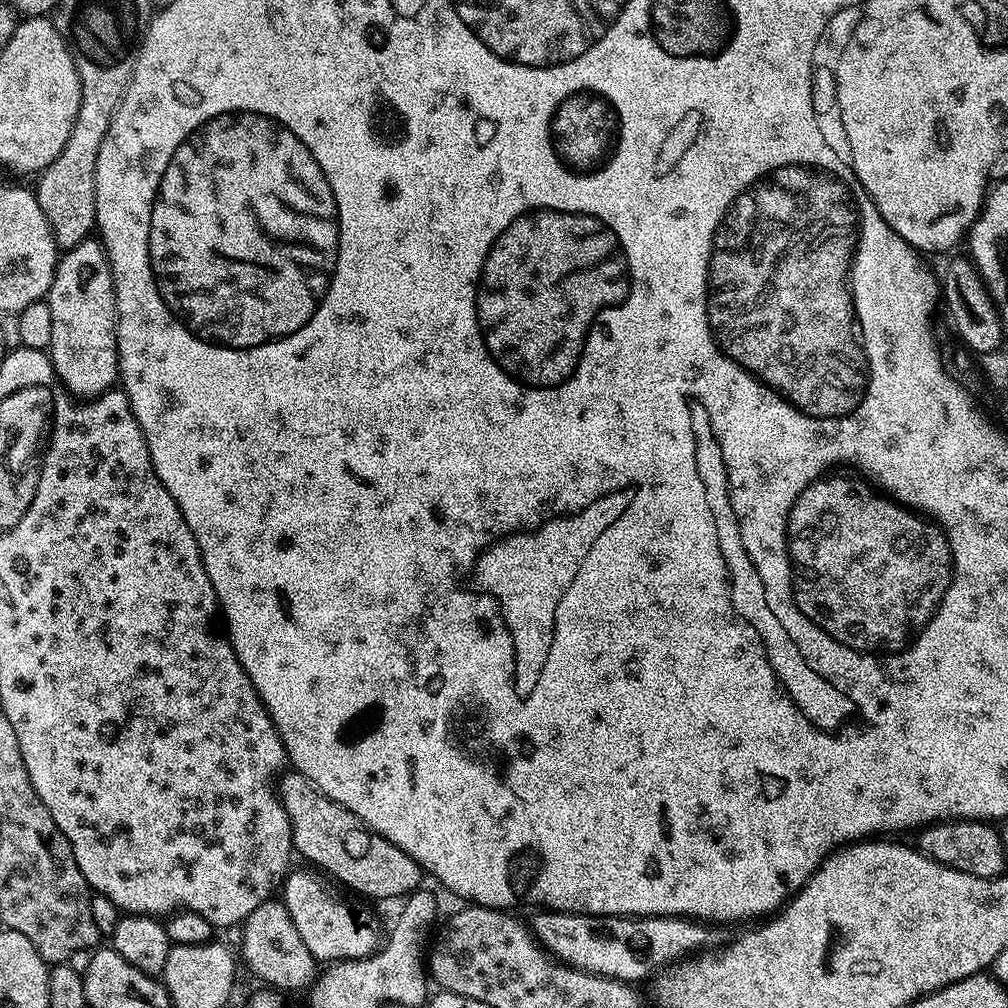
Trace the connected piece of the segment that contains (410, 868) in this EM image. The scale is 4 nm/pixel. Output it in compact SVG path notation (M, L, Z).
M285 771L278 780L278 795L280 805L290 820L292 846L297 857L305 856L310 863L325 868L346 887L372 900L392 900L395 896L404 898L421 887L422 869L410 854L371 832L357 816L346 810L346 806L326 798L313 788L301 772Z

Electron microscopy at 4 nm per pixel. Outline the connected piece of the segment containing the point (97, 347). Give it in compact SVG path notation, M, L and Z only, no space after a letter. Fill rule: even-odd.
M87 238L78 246L67 249L56 261L56 273L52 279L52 285L46 297L46 303L50 306L51 333L50 342L47 346L49 360L52 361L52 368L56 371L56 379L64 385L65 389L76 398L96 398L101 392L107 392L117 383L120 356L116 352L116 295L112 285L112 265L108 262L108 256L104 252L104 245L99 239Z

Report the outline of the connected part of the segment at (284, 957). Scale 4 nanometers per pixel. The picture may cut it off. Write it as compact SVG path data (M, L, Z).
M273 898L262 902L262 906L258 906L258 910L254 910L245 918L242 931L244 931L243 967L245 964L258 979L265 980L268 983L265 985L271 986L276 990L304 987L304 989L307 989L315 981L318 975L318 961L310 954L310 950L306 950L306 942L302 942L294 922L290 922L290 914L286 910L286 906L279 899Z

